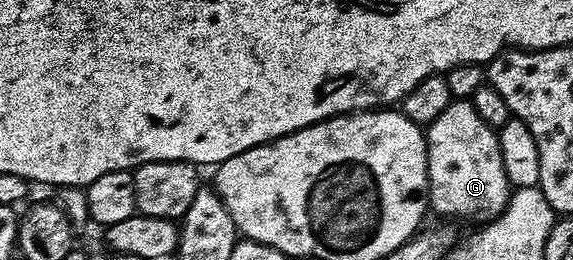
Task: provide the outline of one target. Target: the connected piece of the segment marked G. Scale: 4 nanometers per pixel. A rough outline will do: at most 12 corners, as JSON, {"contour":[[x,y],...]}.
{"contour":[[457,99],[426,128],[430,210],[496,219],[496,128]]}

